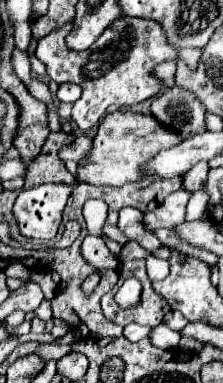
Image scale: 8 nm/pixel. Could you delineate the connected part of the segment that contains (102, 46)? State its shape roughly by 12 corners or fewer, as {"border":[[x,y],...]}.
{"border":[[119,17],[85,51],[71,23],[39,39],[49,79],[77,83],[71,119],[95,127],[165,87],[177,57],[159,23]]}

